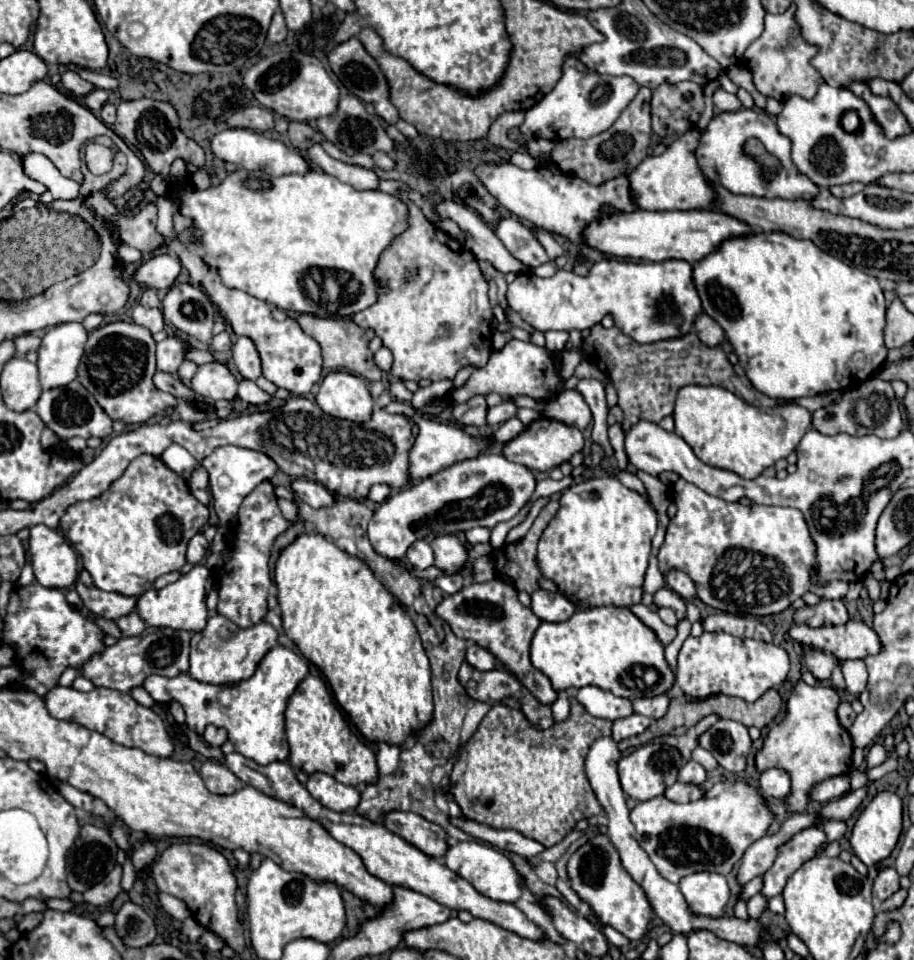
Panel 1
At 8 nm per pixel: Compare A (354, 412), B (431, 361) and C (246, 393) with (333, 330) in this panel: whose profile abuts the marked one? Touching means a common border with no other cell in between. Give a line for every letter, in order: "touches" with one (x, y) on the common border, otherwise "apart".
A: touches (349, 372)
B: touches (357, 323)
C: apart

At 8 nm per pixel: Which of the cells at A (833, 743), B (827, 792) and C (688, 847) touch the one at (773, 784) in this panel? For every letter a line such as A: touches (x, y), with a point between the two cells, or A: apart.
A: touches (789, 777)
B: apart
C: touches (759, 791)

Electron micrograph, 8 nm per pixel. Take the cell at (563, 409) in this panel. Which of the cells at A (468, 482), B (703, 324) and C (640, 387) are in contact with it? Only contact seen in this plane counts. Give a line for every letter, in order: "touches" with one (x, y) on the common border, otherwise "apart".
A: apart
B: apart
C: apart

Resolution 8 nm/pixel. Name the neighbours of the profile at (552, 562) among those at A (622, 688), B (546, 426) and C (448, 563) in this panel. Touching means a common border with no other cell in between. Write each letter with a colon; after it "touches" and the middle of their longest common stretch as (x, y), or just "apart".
A: touches (609, 605)
B: apart
C: apart

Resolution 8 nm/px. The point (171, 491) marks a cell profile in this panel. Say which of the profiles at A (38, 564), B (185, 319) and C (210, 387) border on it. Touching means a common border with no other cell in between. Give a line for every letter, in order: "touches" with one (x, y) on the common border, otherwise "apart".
A: touches (71, 546)
B: apart
C: apart

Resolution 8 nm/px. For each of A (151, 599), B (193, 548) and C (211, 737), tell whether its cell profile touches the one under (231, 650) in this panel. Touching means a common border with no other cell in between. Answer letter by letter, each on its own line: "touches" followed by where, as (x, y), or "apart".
A: touches (203, 627)
B: apart
C: apart

